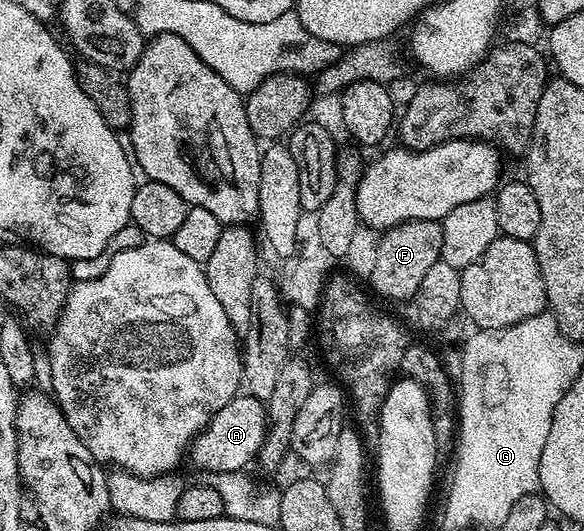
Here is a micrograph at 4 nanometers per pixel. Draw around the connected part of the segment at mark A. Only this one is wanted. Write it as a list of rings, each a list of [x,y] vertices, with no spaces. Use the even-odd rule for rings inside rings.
[[[240,394],[234,396],[225,406],[221,406],[221,410],[217,410],[217,414],[213,414],[213,418],[203,427],[203,431],[192,440],[189,449],[189,460],[192,460],[197,467],[204,468],[207,474],[246,469],[248,467],[247,463],[258,457],[263,440],[266,437],[267,409],[264,401],[255,396]]]

